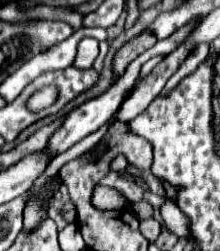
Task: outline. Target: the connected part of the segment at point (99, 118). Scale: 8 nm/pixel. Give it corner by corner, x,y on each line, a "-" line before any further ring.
194,19
194,21
190,21
188,25
184,25
182,29
178,29
174,35
170,35
168,39
164,39
164,41
158,41
152,49
148,49
148,51
144,51
142,55
138,55
130,65
128,65
128,69
124,71
124,75
116,81
116,85
112,85
102,97
98,97
98,99
92,99
92,101
88,101
88,103
84,103
84,105
80,105
78,109
74,109
74,113
70,113
66,119
64,119
64,123
58,127
58,131
54,131
54,135
50,135
50,139
48,139
48,143
46,143
46,147
44,147
44,153
48,153
48,155
52,155
52,157
56,157
56,155
60,155
60,153
64,153
64,151
68,151
74,143
78,143
80,139
84,139
86,135
90,135
90,133
94,133
98,127
102,127
110,117
112,117
112,113
120,107
120,103
130,95
130,91
132,91
132,87
134,87
134,81
136,81
136,77
138,77
138,73
140,73
140,67
148,61
148,59
152,59
152,57
156,57
156,55
168,55
170,51
174,51
174,47
178,47
186,37
188,37
188,33
190,33
190,29
192,29
192,25
196,23
198,19

